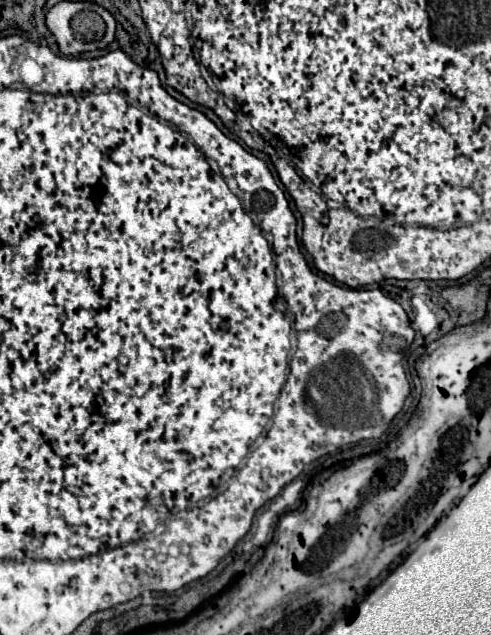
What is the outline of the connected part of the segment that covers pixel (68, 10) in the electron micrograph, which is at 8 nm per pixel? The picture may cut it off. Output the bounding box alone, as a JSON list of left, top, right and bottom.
[46,1,116,55]

